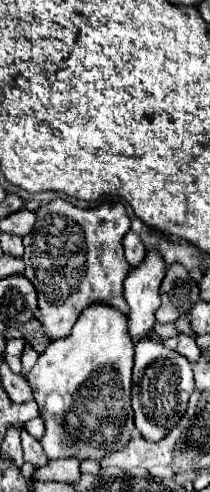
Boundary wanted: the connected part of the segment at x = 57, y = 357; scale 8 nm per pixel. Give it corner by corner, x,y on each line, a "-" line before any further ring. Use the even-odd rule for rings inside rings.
108,304
88,306
86,312
82,312
80,318
76,320
72,334
62,340
50,342
48,348
38,356
38,362
32,368
28,382
34,390
34,398
40,406
40,418
44,420
46,426
40,444
48,460
60,460
72,456
78,458
80,462
82,460
100,462
102,458
110,456
110,452
126,448
134,428
132,406
130,406
132,358
134,358
134,344
126,330
126,316

